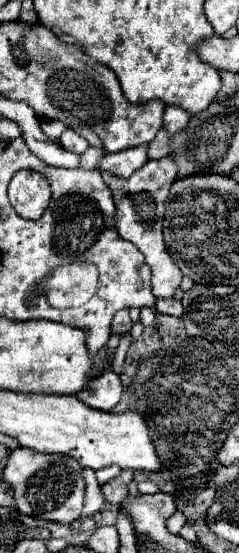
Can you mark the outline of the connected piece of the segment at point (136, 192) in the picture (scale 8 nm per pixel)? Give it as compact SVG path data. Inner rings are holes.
M163 158L163 160L149 160L143 168L139 168L129 180L113 176L109 172L103 172L103 180L105 184L111 188L113 192L113 200L115 200L115 228L119 232L119 236L123 240L133 242L145 256L145 260L151 266L153 272L153 294L155 298L167 298L173 296L179 290L183 272L175 266L175 262L171 260L171 256L165 250L163 244L163 214L165 214L165 200L169 196L169 188L175 182L175 168L177 164L173 164L173 158Z

